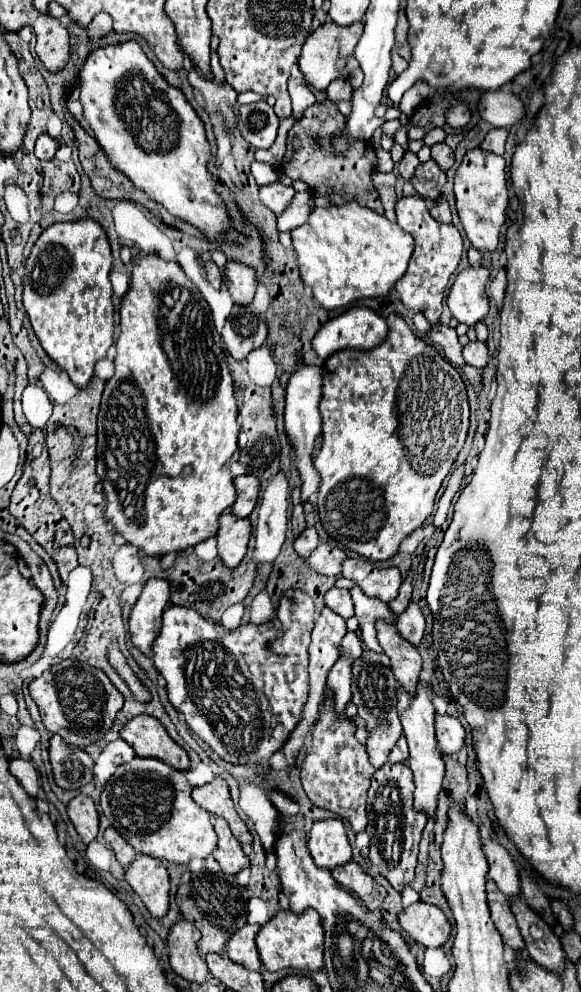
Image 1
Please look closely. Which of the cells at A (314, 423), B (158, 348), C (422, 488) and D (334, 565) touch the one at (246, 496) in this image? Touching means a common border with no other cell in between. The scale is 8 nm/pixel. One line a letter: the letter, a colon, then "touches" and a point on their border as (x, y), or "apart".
A: apart
B: touches (235, 498)
C: apart
D: apart

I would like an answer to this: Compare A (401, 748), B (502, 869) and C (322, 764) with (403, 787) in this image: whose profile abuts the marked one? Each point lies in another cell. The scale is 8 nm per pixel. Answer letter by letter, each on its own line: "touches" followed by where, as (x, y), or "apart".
A: touches (396, 761)
B: apart
C: touches (367, 798)

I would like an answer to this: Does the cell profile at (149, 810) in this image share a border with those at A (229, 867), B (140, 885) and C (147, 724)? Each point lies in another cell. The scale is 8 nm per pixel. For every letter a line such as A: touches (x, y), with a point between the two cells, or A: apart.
A: touches (216, 835)
B: touches (151, 856)
C: touches (161, 761)

